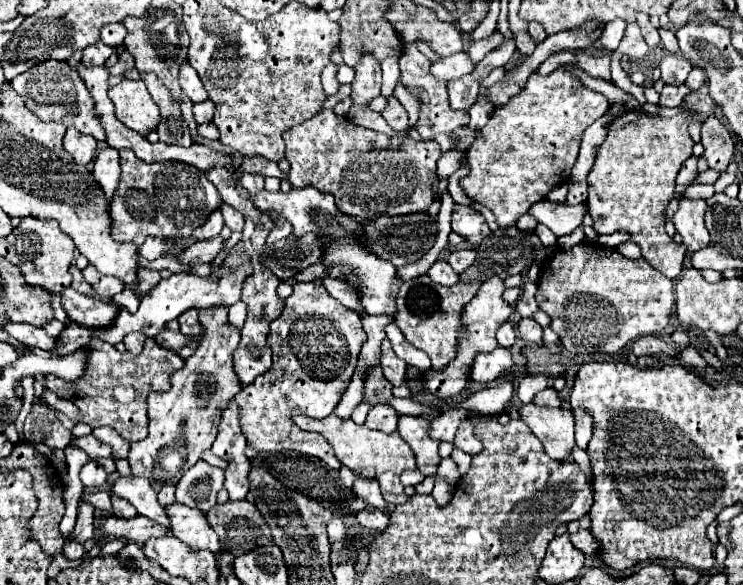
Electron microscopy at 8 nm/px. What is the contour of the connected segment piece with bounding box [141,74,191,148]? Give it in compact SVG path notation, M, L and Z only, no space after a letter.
M143 74L141 78L147 84L147 90L149 90L153 102L161 110L161 124L157 126L159 140L165 144L177 144L177 146L189 148L191 136L189 136L189 128L181 116L177 100L169 94L169 90L163 86L163 82L155 74Z

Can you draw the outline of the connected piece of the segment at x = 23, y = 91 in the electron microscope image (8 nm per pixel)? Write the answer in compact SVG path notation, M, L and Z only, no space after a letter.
M45 60L37 66L29 68L25 74L13 78L11 86L23 98L27 110L31 110L43 122L59 122L67 128L73 126L83 134L89 134L97 140L105 140L105 132L93 110L93 98L85 86L85 82L81 80L81 76L67 62Z

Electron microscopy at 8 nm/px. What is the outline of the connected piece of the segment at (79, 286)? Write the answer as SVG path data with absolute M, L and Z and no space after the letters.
M71 266L69 272L73 274L73 282L71 282L71 286L73 286L77 292L81 292L81 294L85 294L85 296L93 292L93 286L89 286L89 284L85 282L85 278L83 278L83 274L81 274L81 270L79 270L77 266Z

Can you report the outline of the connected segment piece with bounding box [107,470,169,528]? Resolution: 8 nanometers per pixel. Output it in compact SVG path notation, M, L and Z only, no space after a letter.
M117 470L107 476L111 488L109 494L117 498L129 500L139 514L163 524L169 528L169 520L165 520L165 508L157 502L157 492L151 488L149 480L141 476L123 476Z

